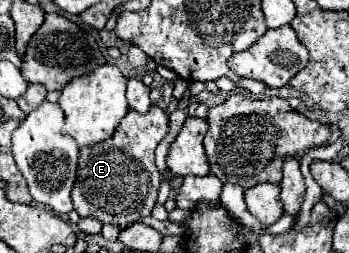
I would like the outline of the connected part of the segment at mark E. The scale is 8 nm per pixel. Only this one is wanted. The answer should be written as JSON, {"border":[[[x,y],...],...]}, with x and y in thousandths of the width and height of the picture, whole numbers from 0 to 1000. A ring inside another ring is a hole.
{"border":[[[430,415],[418,455],[367,439],[350,486],[338,486],[327,534],[269,581],[235,581],[223,621],[223,700],[206,747],[212,826],[229,858],[269,858],[292,889],[367,897],[413,858],[447,810],[458,739],[458,684],[441,652],[441,589],[481,526],[481,455]]]}

